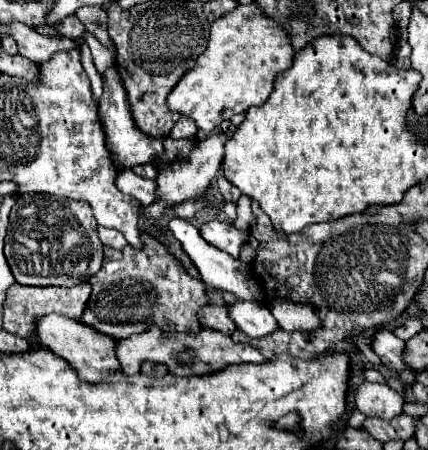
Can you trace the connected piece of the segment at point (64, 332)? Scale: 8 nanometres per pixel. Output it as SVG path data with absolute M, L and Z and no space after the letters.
M57 313L37 317L37 319L39 319L37 321L37 333L33 335L33 341L37 341L39 345L51 349L55 355L65 359L77 371L81 381L97 383L103 379L103 375L111 375L117 369L121 369L119 361L115 357L115 339L113 337L97 333L95 329L81 325L79 321L69 319L69 317L61 317Z

